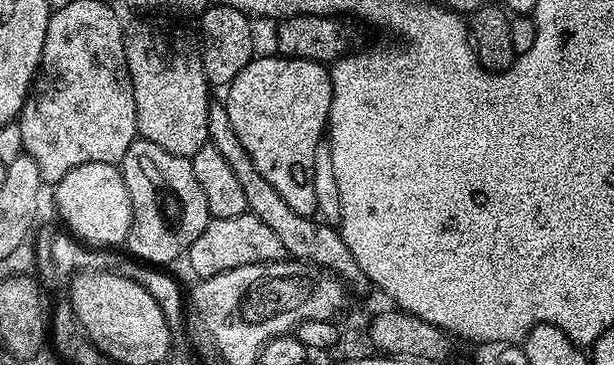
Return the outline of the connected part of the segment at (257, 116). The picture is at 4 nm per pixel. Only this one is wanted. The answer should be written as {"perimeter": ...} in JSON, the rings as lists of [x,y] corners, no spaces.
{"perimeter":[[[278,53],[259,54],[250,60],[240,73],[225,88],[224,104],[228,118],[240,144],[247,150],[252,164],[260,172],[268,185],[288,201],[288,206],[296,213],[313,216],[317,212],[313,170],[315,168],[316,147],[324,139],[328,127],[330,106],[334,86],[330,80],[330,67],[316,60],[283,58]]]}

